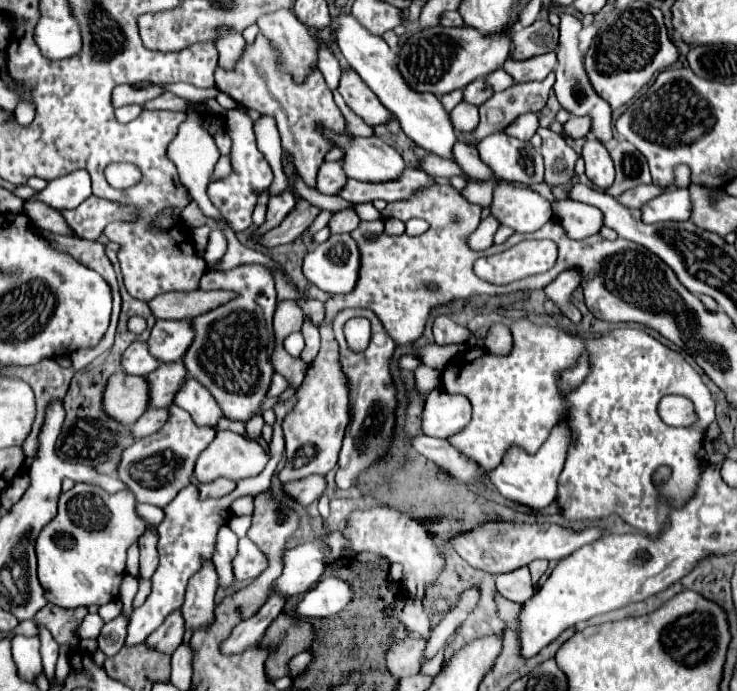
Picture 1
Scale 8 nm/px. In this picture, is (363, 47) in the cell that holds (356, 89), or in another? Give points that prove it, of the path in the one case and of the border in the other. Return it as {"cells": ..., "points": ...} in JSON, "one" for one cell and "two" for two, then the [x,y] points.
{"cells":"two","points":[[351,68],[359,74],[359,77],[367,84],[367,87],[377,95],[379,101],[390,111],[391,115]]}

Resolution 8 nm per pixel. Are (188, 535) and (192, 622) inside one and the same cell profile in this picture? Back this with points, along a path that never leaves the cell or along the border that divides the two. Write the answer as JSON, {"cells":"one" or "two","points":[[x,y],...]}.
{"cells":"two","points":[[181,609],[190,578],[199,572],[204,560],[212,560]]}

